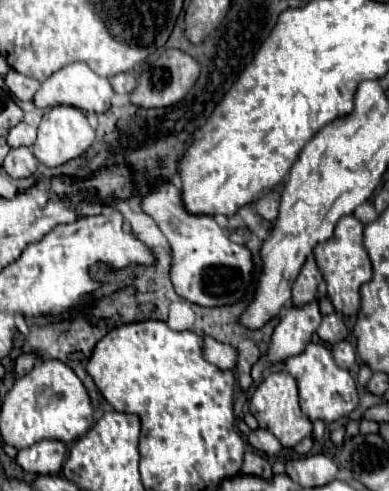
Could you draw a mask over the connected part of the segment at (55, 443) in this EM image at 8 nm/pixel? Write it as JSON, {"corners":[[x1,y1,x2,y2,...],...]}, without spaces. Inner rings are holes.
{"corners":[[41,440,19,450,17,464,29,474,59,474,67,448,59,440]]}

